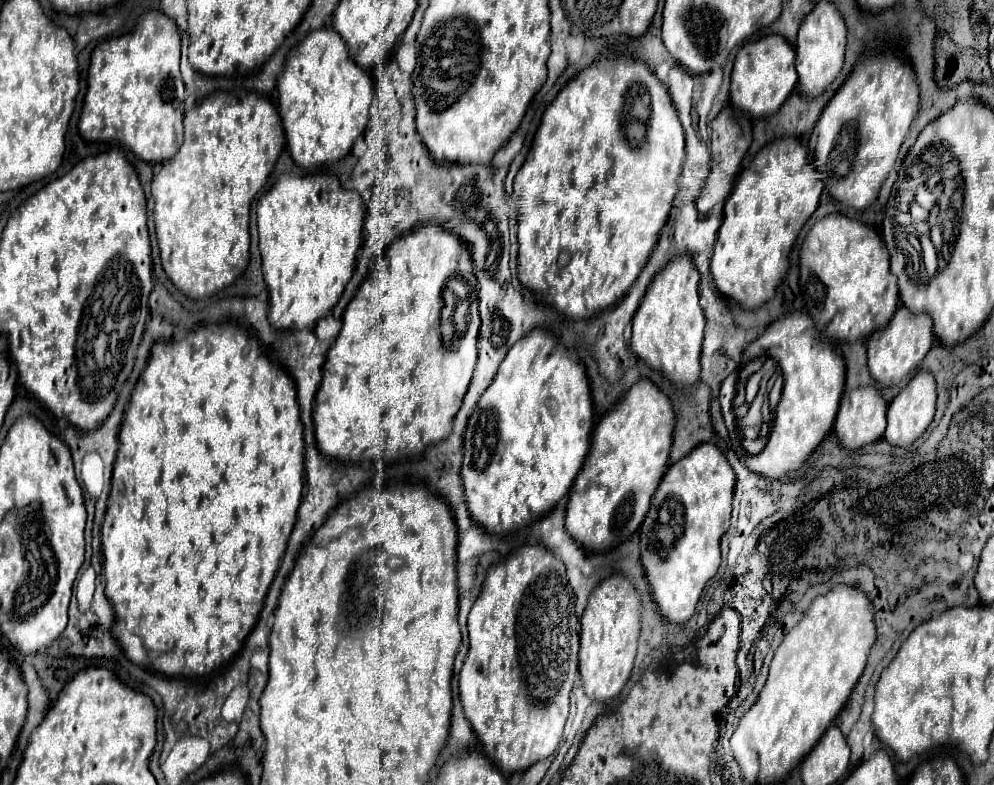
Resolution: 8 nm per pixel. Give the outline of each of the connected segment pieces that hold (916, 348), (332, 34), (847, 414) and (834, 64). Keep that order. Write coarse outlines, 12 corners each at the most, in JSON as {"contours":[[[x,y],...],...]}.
{"contours":[[[896,309],[868,339],[876,383],[896,385],[934,341],[932,317]],[[334,27],[288,53],[276,89],[300,167],[342,159],[374,81]],[[874,387],[846,391],[834,421],[858,449],[884,435],[886,401]],[[818,1],[796,41],[798,89],[816,97],[844,63],[846,25]]]}

